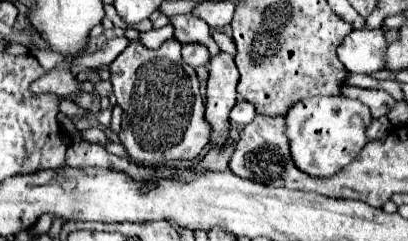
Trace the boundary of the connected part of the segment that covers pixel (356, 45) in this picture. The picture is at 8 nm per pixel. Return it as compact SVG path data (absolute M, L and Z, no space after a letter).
M382 28L352 31L338 47L338 59L350 73L372 75L386 69L386 39Z

